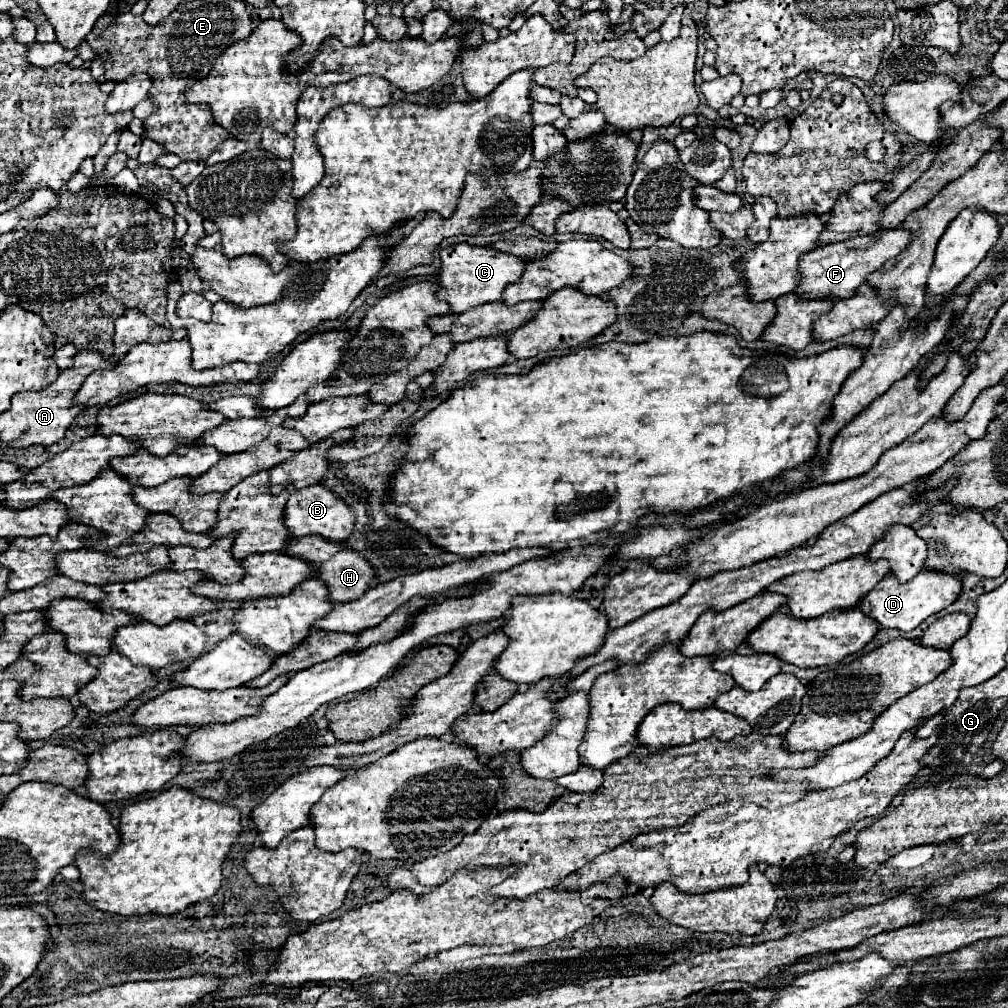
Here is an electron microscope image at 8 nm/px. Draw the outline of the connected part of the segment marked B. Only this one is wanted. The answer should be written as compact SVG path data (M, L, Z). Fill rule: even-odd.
M315 484L309 488L301 488L301 490L289 488L289 492L291 496L285 506L285 524L289 526L291 534L295 534L297 538L319 534L333 542L345 542L353 534L355 522L357 522L353 510L349 510L349 506L341 502L341 498L333 494L329 488L325 488L323 484Z

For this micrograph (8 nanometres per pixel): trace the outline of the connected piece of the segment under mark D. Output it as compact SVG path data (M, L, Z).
M923 570L913 580L901 584L901 582L897 582L897 578L893 574L887 574L871 590L871 594L867 594L863 598L863 602L859 602L859 608L867 616L877 620L877 624L881 628L899 628L899 630L907 632L907 630L917 628L931 614L937 614L937 612L945 610L949 604L953 604L963 590L961 578L963 578L963 574L937 574L937 570Z

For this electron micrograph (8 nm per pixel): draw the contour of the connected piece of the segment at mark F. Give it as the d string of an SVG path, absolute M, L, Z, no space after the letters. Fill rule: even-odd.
M895 228L895 230L883 230L877 236L861 236L849 242L845 240L817 246L815 250L801 256L799 266L803 280L795 288L795 292L805 294L807 298L823 298L823 296L851 298L853 292L857 292L857 286L861 286L869 274L881 270L887 260L895 258L905 246L909 246L909 238L911 238L909 230Z

